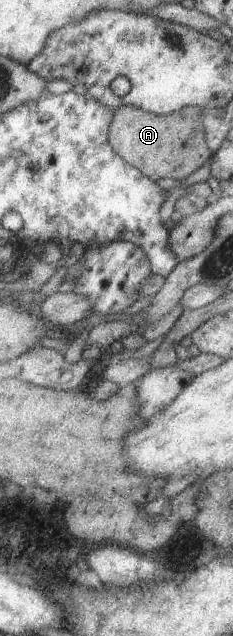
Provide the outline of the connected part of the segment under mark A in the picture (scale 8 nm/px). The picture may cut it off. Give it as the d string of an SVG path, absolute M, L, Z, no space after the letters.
M123 105L114 111L109 136L111 146L129 163L149 175L149 178L173 178L177 182L185 182L185 178L211 160L201 107L187 106L165 116L133 105Z

